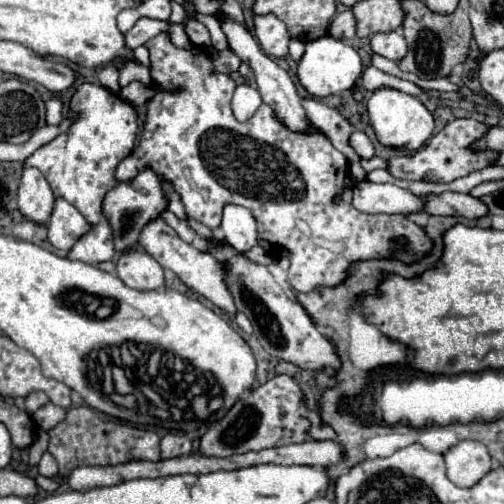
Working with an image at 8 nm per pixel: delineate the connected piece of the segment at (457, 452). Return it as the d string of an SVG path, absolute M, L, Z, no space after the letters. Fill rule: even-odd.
M461 441L445 455L447 477L459 487L475 485L487 471L493 469L487 447L479 441Z

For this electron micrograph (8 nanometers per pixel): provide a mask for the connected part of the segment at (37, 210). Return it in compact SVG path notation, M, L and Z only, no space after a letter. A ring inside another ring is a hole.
M27 167L21 177L21 185L17 191L17 203L19 211L33 219L35 223L45 223L45 219L53 211L55 195L51 191L51 185L43 177L43 173L35 167Z

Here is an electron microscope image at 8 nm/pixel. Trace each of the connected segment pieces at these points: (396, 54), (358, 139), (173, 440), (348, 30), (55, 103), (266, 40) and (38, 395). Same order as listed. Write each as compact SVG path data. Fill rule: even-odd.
M395 31L377 33L371 37L371 49L373 49L373 53L383 55L391 61L399 61L407 53L407 41L403 35L395 33Z
M361 131L351 133L351 137L349 137L349 145L355 149L355 153L357 153L359 157L369 159L369 157L373 157L373 155L375 155L373 143L371 143L371 141L369 141L369 137L367 137L365 133L361 133Z
M172 432L161 439L161 459L189 455L192 449L192 441L184 434Z
M351 9L333 17L329 25L329 35L335 39L353 39L355 37L355 17Z
M49 99L49 101L45 101L45 105L47 105L47 123L49 125L59 125L63 101L61 99Z
M275 15L255 17L255 37L269 57L285 57L289 45L289 31Z
M35 391L29 397L25 397L25 409L27 409L29 415L33 415L39 407L43 407L47 403L49 403L49 397L45 393L41 393L41 391Z

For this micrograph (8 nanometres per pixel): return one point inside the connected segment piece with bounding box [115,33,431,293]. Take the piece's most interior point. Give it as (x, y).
(287, 180)

